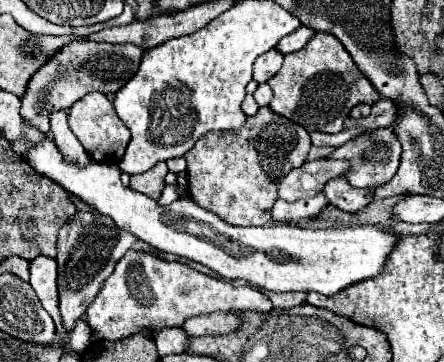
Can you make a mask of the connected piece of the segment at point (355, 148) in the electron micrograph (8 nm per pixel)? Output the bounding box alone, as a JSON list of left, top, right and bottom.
[329,127,401,189]

